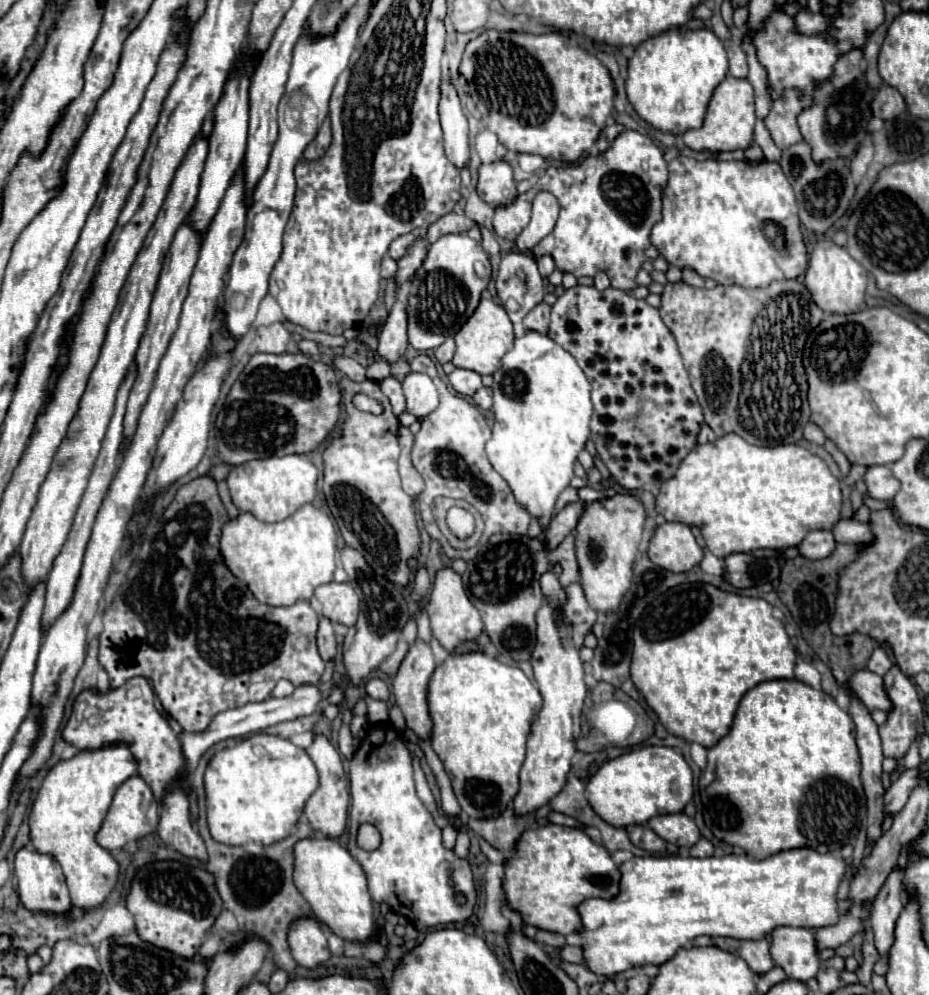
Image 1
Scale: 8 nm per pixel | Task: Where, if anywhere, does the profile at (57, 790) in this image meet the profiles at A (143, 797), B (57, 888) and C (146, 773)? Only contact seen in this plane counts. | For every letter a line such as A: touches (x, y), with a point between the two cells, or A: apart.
A: touches (106, 814)
B: touches (60, 867)
C: touches (117, 741)

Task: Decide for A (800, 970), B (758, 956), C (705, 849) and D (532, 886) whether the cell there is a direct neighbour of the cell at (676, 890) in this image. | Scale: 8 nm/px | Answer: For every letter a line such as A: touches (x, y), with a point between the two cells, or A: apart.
A: touches (789, 925)
B: touches (739, 939)
C: touches (699, 857)
D: touches (598, 897)

